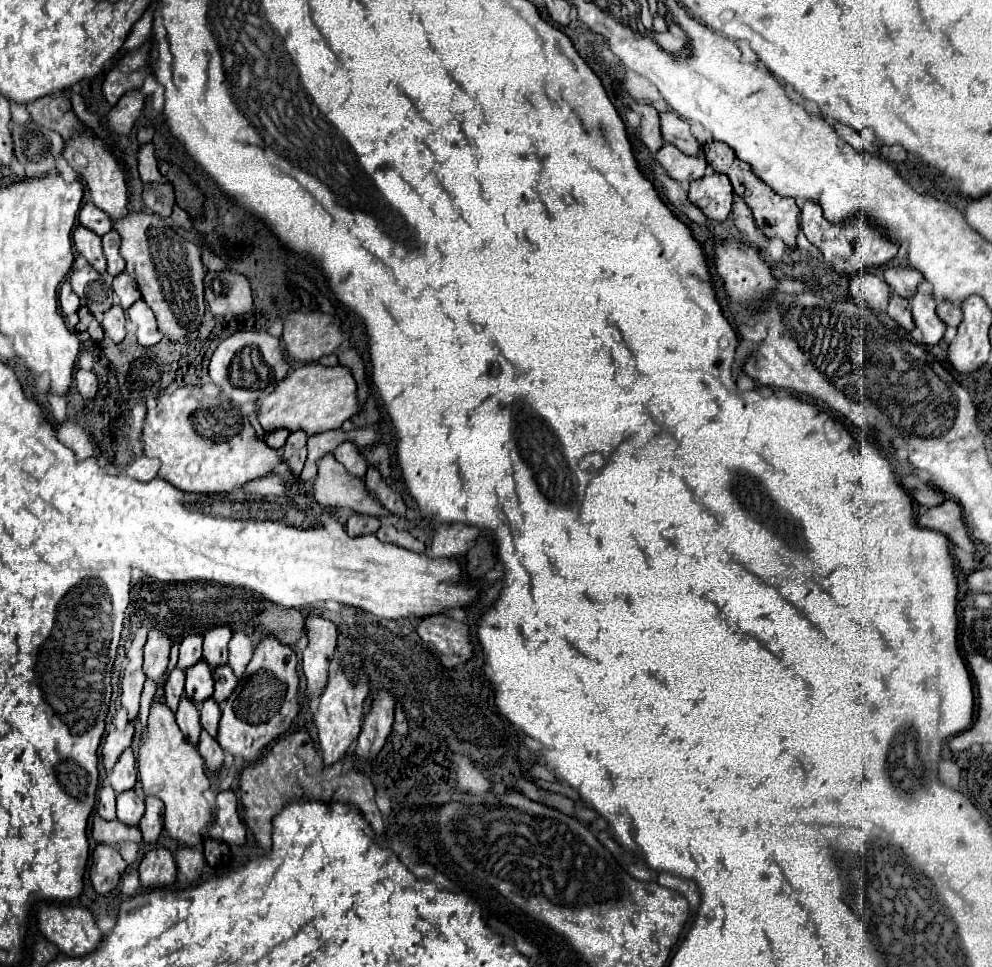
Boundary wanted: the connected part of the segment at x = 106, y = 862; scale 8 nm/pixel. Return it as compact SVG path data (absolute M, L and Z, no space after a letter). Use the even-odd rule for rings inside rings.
M98 844L92 854L92 866L90 866L90 880L94 890L102 896L112 892L118 886L126 866L128 864L122 860L120 852L114 846Z

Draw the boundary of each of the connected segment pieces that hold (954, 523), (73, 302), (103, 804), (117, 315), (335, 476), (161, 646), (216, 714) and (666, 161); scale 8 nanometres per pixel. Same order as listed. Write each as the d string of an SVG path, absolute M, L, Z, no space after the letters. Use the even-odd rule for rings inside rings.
M944 500L940 506L934 506L934 508L928 508L926 512L922 512L922 516L918 518L918 524L924 528L942 532L958 548L962 548L966 552L976 552L976 544L968 536L968 530L962 520L962 512L958 516L958 504L954 500Z
M68 280L60 288L60 306L62 306L64 314L78 312L78 308L80 308L80 298L76 296L76 292L72 292L72 286L68 284Z
M104 786L100 790L100 796L98 796L98 808L96 808L98 816L102 816L104 820L112 820L116 818L116 794L110 786Z
M120 306L110 308L110 310L104 314L102 328L106 330L106 334L108 334L114 342L122 342L124 336L126 336L126 316L124 316L124 310L122 310Z
M332 452L318 460L318 474L314 482L314 498L322 506L344 506L360 514L388 514L372 496L368 496L364 480L354 478L336 462Z
M160 630L148 632L148 642L144 646L144 674L146 678L154 680L158 690L158 696L164 696L164 684L166 684L166 668L170 662L170 640Z
M210 698L200 704L200 722L206 732L212 734L212 738L218 736L218 724L220 724L220 708L218 704Z
M668 142L656 152L656 162L662 164L668 170L668 174L678 182L684 180L692 182L702 178L708 166L708 162L702 156L686 156L684 152L680 152L676 146Z

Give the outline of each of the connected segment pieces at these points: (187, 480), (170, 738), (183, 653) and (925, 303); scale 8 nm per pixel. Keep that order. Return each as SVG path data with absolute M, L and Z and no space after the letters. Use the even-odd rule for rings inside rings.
M184 386L160 396L156 408L146 412L138 440L144 456L160 460L158 478L168 480L172 486L180 484L180 490L184 492L224 494L266 476L282 462L276 450L256 438L252 424L244 430L234 430L234 426L226 424L248 426L248 414L240 406L202 394L198 386ZM210 424L224 424L224 428L230 430L210 430Z
M154 696L150 718L148 718L148 734L142 740L138 754L138 774L146 796L156 796L164 802L164 830L172 840L184 846L200 846L206 828L212 826L212 810L204 798L204 790L208 790L210 780L204 774L204 762L198 750L184 740L180 732L174 712Z
M188 634L184 642L180 644L180 658L178 658L178 668L188 670L192 664L198 664L202 660L202 636L198 634Z
M916 294L912 298L912 316L914 316L914 324L916 328L922 332L924 344L934 346L944 338L946 326L942 324L942 320L936 316L936 300L932 296L924 296L924 294Z

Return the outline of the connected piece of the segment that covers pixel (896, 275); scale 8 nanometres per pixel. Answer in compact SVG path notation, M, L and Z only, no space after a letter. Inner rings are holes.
M888 264L888 266L884 268L884 280L886 280L886 284L888 284L898 296L904 296L904 298L910 300L910 298L918 292L918 286L922 284L924 276L922 276L918 270L914 270L914 268L908 268L908 270L904 270L904 272L896 272L894 266Z

